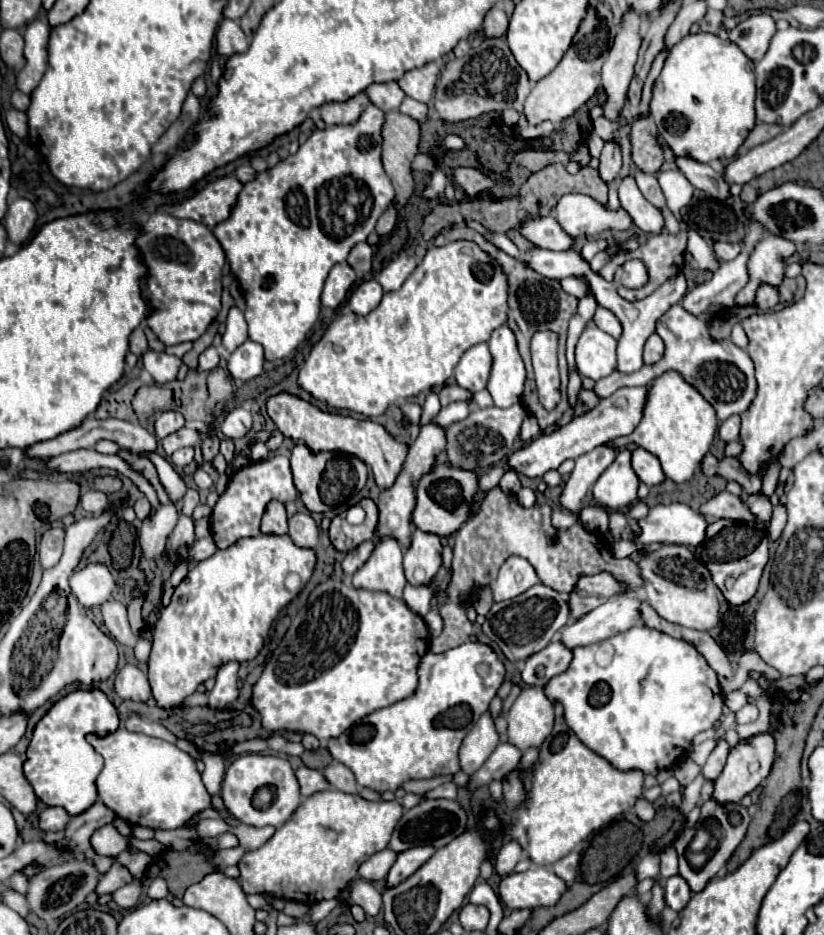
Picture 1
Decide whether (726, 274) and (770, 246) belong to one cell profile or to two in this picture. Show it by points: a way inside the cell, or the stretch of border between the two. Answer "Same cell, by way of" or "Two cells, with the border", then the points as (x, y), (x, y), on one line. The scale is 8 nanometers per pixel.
Two cells, with the border (737, 307), (736, 296), (749, 280), (749, 255), (752, 254), (756, 244), (765, 236)

